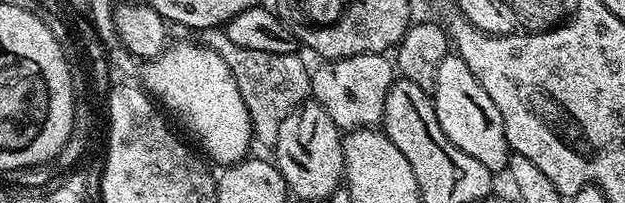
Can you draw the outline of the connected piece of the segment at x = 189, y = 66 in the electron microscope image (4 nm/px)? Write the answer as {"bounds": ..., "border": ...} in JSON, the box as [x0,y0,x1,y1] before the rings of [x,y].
{"bounds":[143,43,254,165],"border":[[[175,43],[165,47],[164,52],[143,64],[143,90],[147,91],[153,100],[158,101],[165,112],[173,111],[184,122],[185,129],[200,142],[199,150],[213,164],[214,162],[220,163],[219,165],[241,163],[249,154],[248,146],[253,146],[254,143],[252,122],[242,101],[242,93],[238,93],[238,85],[226,61],[222,61],[222,57],[211,46],[199,47],[196,43]]]}

